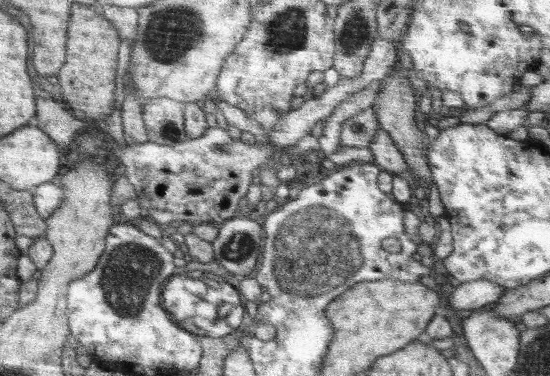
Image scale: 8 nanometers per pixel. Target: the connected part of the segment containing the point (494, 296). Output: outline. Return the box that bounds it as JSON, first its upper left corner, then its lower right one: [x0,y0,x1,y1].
[447,280,504,312]

